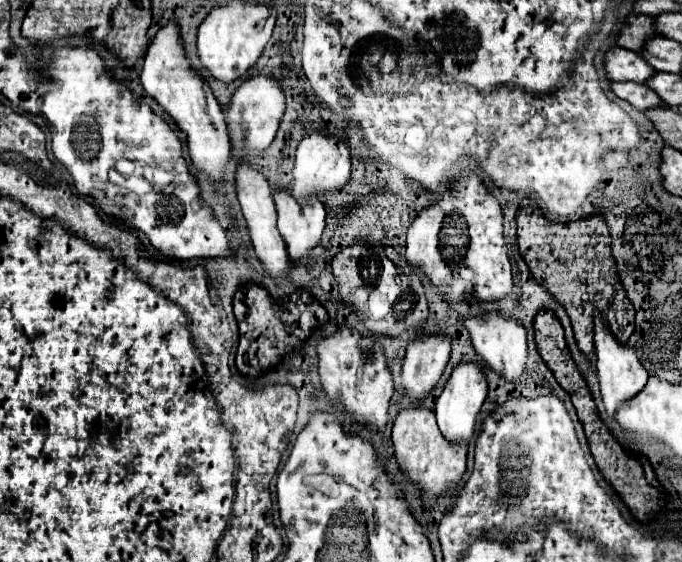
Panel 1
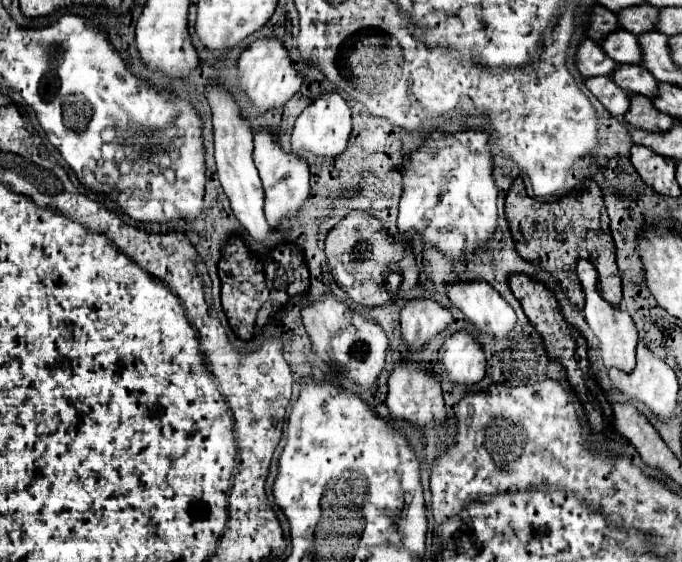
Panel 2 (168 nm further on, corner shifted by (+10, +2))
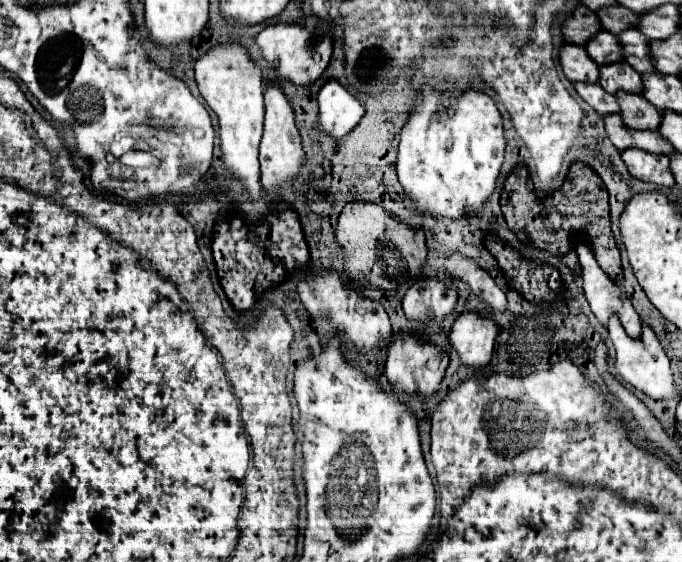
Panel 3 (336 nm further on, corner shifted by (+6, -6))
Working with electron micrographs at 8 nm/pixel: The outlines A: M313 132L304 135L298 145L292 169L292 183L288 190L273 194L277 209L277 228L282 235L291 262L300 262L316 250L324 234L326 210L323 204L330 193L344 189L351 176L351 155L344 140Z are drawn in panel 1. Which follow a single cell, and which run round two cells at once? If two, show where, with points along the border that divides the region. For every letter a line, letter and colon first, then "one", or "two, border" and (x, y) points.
A: two, border (288, 189), (289, 194), (302, 205), (312, 197), (322, 202)

